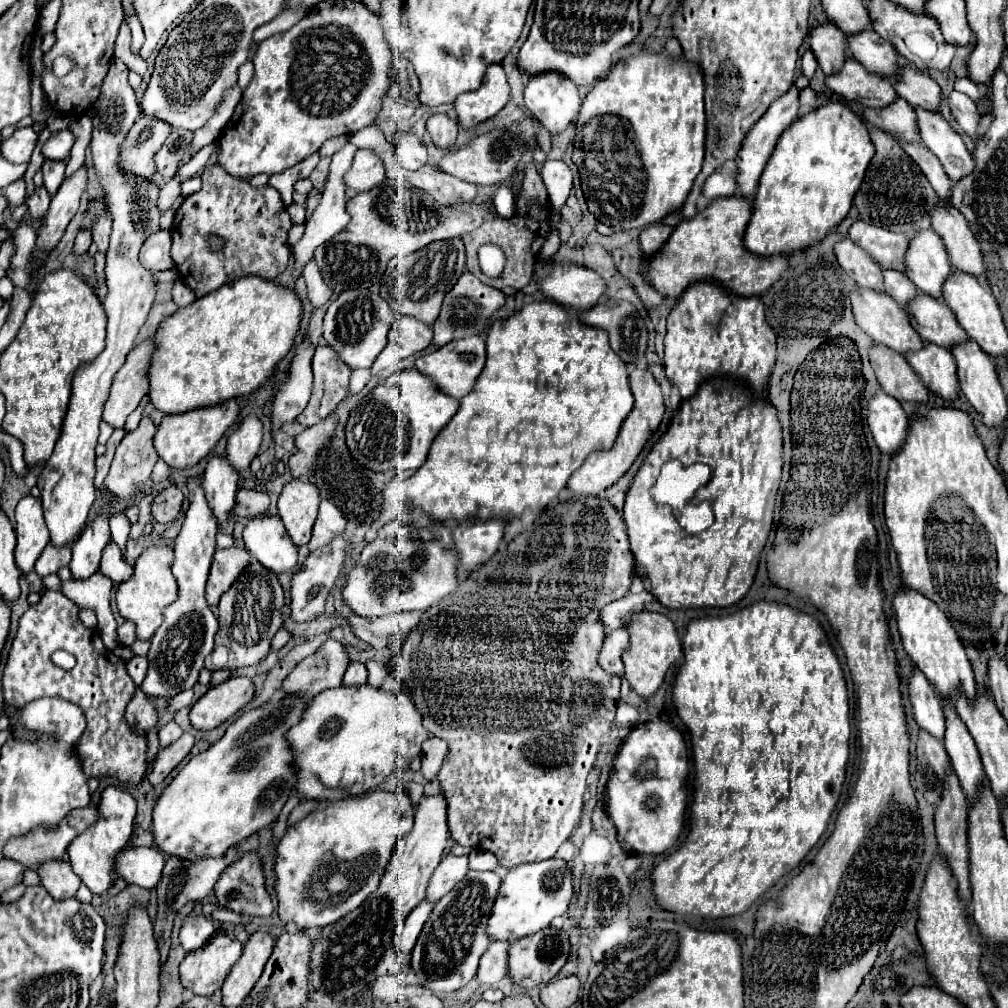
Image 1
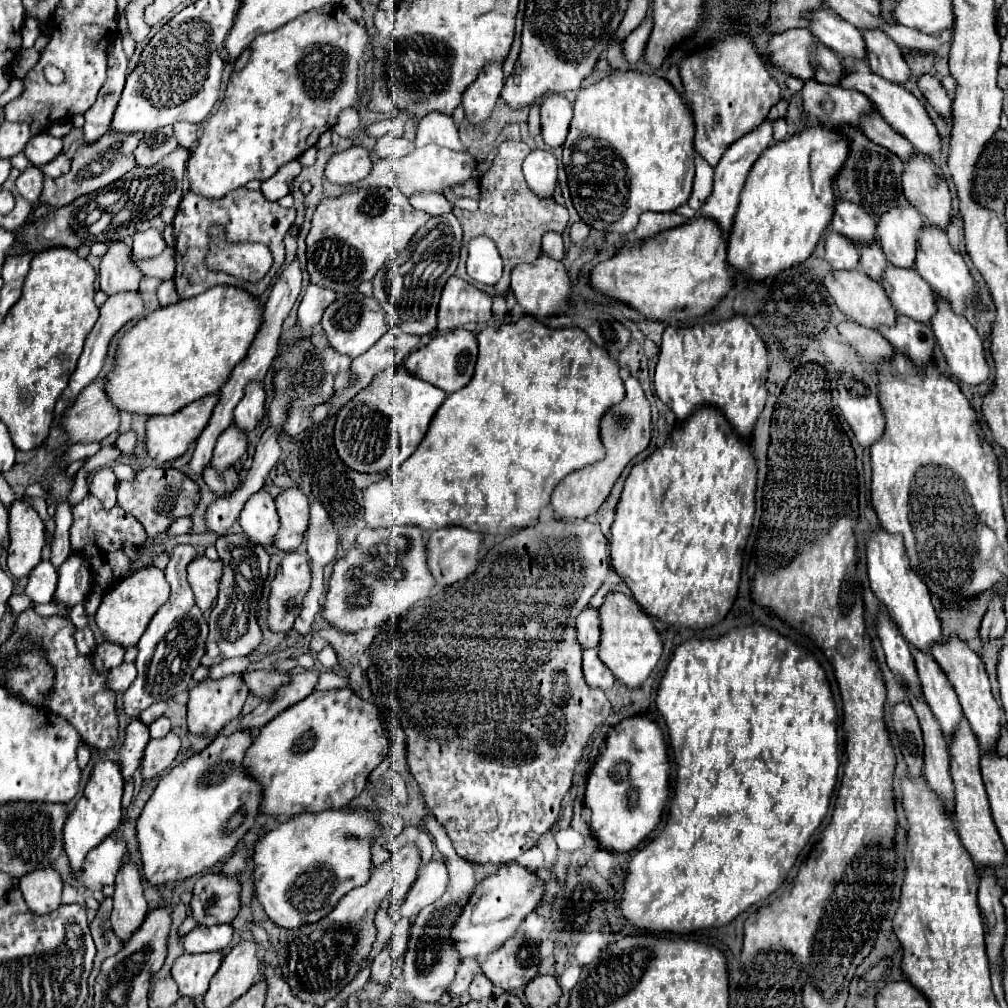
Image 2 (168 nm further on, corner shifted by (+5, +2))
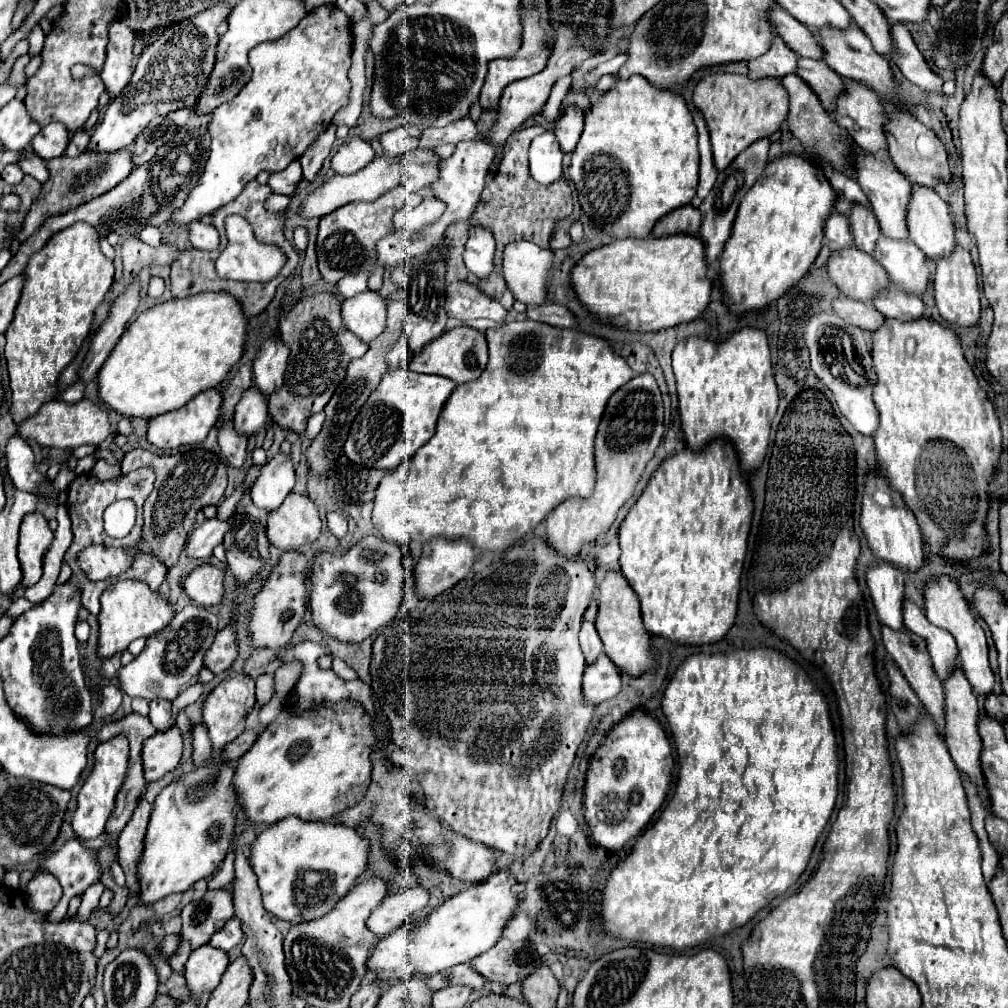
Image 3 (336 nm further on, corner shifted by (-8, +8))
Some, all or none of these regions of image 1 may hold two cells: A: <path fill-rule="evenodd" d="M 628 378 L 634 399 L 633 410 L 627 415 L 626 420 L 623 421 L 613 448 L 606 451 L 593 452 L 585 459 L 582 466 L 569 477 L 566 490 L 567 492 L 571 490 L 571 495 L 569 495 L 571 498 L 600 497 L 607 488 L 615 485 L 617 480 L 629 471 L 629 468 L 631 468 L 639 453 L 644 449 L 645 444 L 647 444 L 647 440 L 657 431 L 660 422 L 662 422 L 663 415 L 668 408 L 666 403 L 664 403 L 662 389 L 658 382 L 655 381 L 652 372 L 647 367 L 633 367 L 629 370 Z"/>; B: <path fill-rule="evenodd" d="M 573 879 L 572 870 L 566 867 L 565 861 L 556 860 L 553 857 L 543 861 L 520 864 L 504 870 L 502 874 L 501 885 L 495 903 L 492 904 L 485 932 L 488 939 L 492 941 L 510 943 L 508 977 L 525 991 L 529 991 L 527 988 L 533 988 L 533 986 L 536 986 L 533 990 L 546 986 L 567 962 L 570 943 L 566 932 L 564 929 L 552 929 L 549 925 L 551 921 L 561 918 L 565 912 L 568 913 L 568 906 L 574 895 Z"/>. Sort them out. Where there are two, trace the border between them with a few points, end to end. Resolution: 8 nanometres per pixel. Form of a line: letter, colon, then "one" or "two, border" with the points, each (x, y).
A: one
B: two, border (549, 926), (524, 937), (514, 939), (510, 943)

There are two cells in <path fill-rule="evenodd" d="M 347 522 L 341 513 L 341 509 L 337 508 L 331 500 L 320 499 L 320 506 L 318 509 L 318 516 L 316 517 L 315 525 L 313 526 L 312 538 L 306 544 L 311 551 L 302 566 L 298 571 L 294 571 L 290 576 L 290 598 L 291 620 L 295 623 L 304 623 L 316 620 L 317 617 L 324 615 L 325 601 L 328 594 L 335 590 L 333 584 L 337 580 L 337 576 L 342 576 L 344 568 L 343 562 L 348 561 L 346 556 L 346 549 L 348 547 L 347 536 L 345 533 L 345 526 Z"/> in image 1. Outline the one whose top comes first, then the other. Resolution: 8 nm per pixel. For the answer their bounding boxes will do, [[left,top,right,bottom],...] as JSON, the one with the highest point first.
[[306,499,347,551],[290,535,348,623]]

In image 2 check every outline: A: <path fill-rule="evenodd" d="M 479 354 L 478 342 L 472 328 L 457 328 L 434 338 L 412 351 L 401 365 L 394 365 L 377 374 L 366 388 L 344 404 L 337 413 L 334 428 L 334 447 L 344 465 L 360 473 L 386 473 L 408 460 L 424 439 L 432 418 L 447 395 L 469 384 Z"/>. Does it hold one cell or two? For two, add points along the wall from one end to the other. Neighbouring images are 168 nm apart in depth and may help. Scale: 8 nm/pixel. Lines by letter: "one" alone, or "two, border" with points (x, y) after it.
A: two, border (402, 364), (415, 376), (442, 389), (446, 395)

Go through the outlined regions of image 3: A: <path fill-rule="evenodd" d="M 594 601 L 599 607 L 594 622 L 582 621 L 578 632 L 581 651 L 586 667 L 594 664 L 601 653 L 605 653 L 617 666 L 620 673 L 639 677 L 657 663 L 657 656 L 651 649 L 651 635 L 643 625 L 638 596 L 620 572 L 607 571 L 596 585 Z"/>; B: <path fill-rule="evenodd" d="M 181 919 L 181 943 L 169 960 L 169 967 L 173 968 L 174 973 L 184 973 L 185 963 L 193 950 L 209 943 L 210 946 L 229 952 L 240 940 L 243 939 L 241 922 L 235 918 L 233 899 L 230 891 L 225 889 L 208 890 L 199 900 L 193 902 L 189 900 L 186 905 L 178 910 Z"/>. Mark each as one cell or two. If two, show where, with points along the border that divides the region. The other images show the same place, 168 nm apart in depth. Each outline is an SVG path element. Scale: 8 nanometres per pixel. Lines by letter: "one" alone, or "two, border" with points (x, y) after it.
A: two, border (594, 622), (594, 628), (602, 644), (603, 652)
B: two, border (234, 917), (229, 919), (210, 938), (209, 942)

